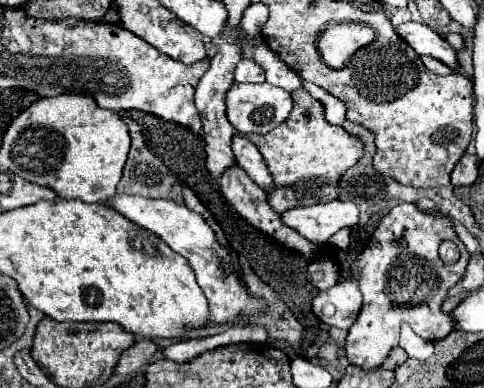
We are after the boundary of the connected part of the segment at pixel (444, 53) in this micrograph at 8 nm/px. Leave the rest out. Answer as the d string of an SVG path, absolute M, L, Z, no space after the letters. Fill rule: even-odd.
M407 22L397 28L397 34L417 52L417 54L427 54L437 58L439 62L445 62L453 72L459 72L459 62L457 62L457 52L447 44L443 36L439 36L435 30L429 30L429 26L419 24L419 22Z

